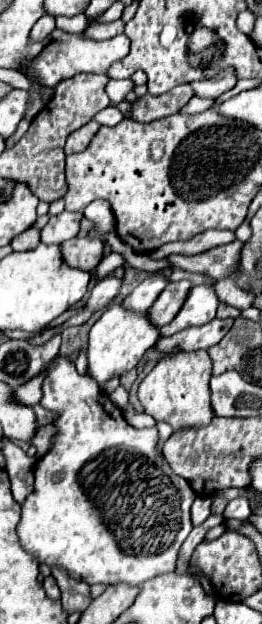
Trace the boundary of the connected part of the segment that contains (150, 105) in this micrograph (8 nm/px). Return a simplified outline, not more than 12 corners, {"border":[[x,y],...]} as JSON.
{"border":[[190,85],[146,95],[132,105],[132,119],[150,123],[176,113],[192,97]]}

